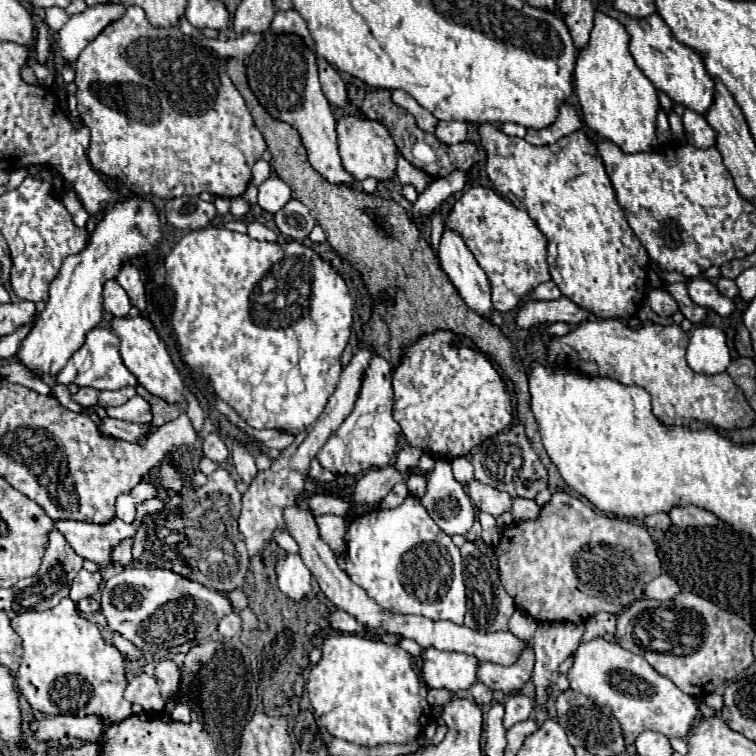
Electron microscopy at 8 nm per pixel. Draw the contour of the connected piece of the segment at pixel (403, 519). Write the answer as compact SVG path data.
M407 496L395 510L375 510L355 518L345 536L345 554L337 562L355 584L359 584L381 608L391 610L393 614L417 614L431 620L451 620L455 624L463 624L467 598L461 552L431 520L415 496Z

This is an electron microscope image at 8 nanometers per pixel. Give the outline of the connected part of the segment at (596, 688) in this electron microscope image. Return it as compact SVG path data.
M593 638L579 644L573 654L573 666L567 672L571 690L577 690L597 704L605 704L613 710L615 718L621 722L627 746L633 748L633 740L643 730L657 730L667 738L683 738L689 734L693 720L699 718L697 700L683 694L675 684L659 676L645 658L631 654L619 644L607 642L605 638Z

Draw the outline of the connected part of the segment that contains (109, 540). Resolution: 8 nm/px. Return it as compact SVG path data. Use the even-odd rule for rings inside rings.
M151 498L151 500L145 500L143 504L139 504L139 508L137 508L137 520L135 520L133 524L125 524L125 522L119 520L119 518L113 518L113 520L109 520L109 522L105 522L105 524L59 520L59 522L55 524L55 528L57 528L59 532L63 532L65 540L71 544L71 548L73 548L81 558L91 560L91 562L95 562L101 570L105 570L105 568L115 566L115 562L113 562L113 558L111 558L113 548L117 548L125 538L131 538L131 536L137 532L137 526L141 524L141 516L143 516L143 514L161 512L161 510L163 510L163 502L161 502L159 498Z

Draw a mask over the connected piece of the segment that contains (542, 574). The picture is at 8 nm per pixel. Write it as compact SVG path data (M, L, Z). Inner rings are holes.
M553 492L551 500L541 506L535 520L515 522L509 530L503 530L501 540L495 546L495 558L501 584L515 600L517 610L527 612L537 622L571 620L579 624L597 612L617 614L635 600L641 600L645 584L661 574L661 562L645 526L617 516L609 518L605 514L597 514L591 506L565 492Z

